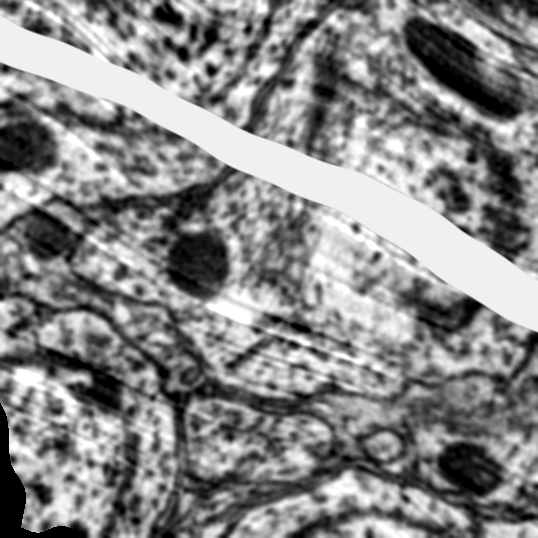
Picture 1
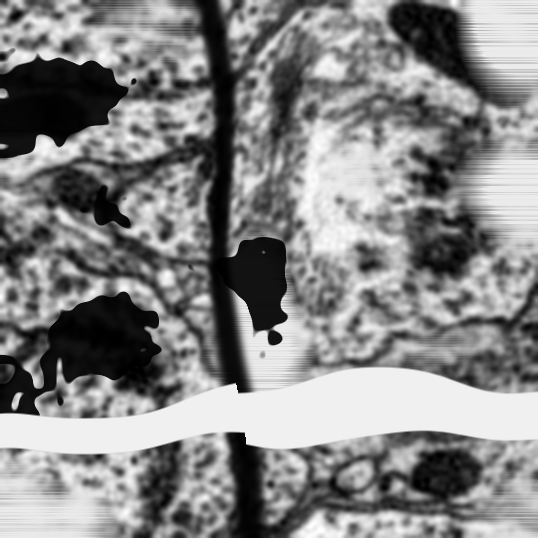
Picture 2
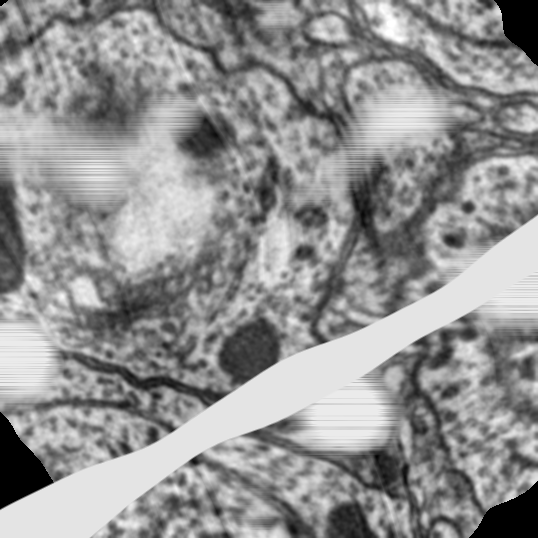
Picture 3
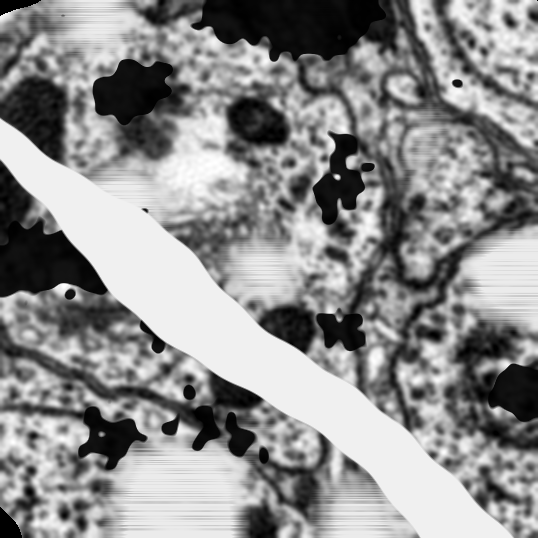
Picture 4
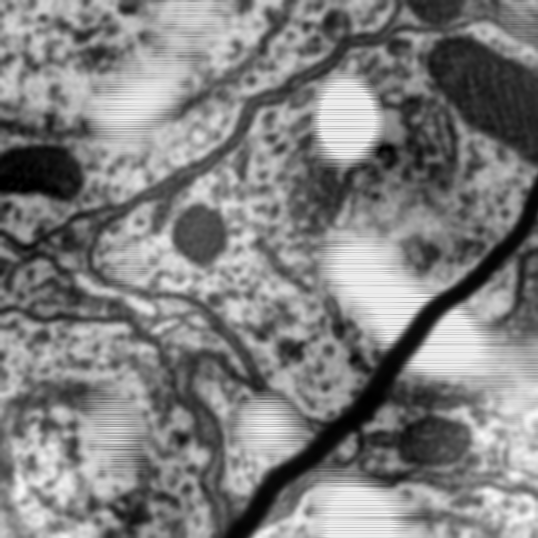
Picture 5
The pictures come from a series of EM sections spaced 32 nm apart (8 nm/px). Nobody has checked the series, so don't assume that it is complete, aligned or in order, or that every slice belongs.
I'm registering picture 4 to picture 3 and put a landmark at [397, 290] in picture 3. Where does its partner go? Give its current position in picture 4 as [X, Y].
[411, 310]

